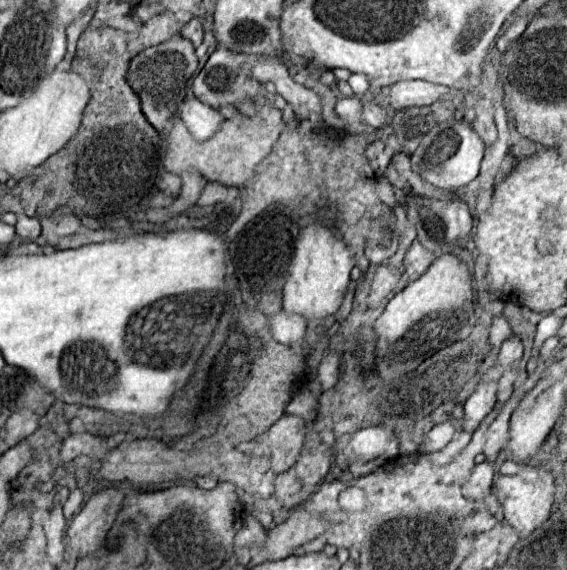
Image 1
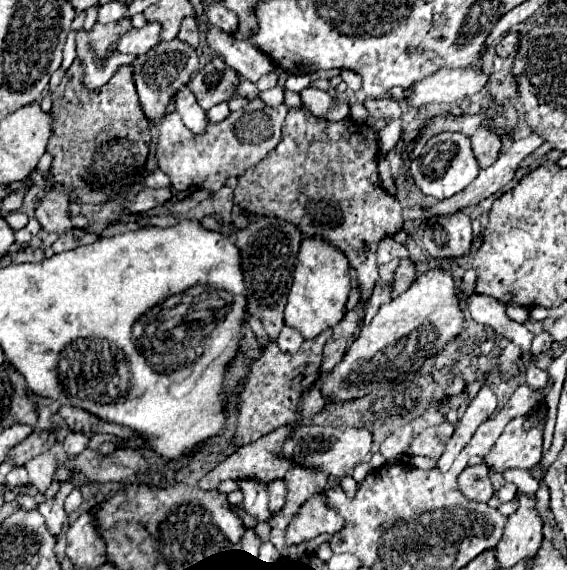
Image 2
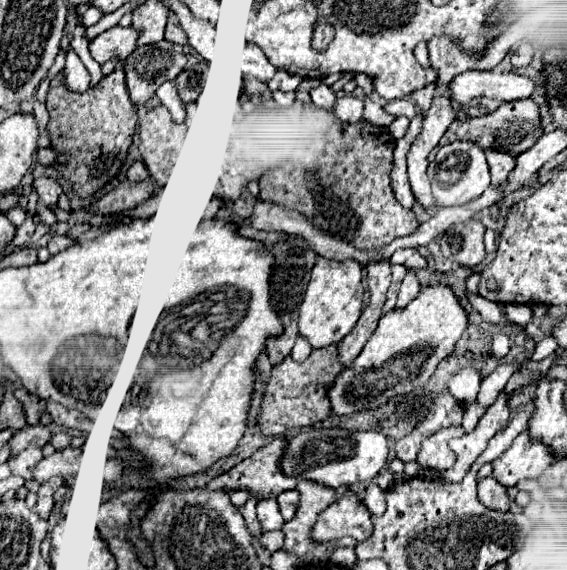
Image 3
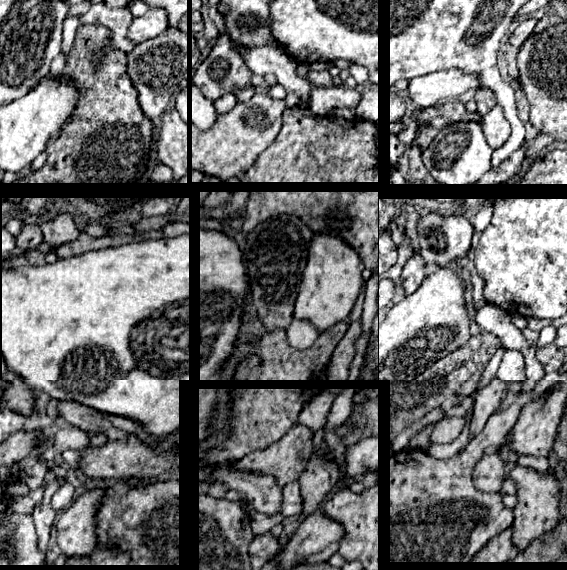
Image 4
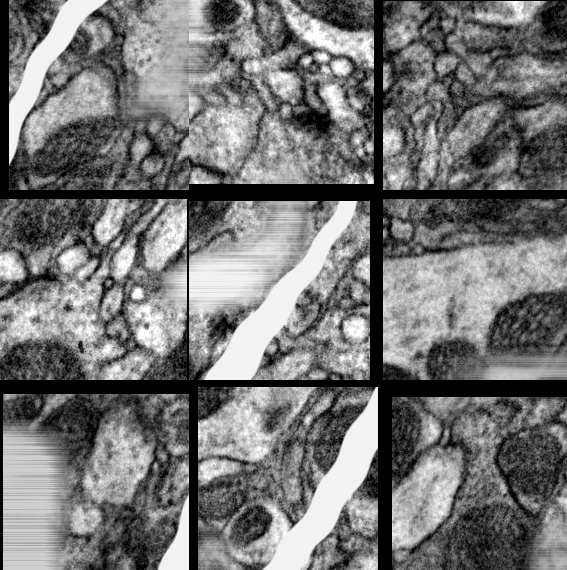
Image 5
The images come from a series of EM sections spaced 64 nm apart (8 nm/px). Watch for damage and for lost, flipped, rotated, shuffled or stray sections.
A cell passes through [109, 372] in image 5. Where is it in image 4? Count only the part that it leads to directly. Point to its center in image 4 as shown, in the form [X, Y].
[499, 551]

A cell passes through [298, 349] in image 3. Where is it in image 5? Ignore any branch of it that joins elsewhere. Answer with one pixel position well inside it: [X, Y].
[82, 517]

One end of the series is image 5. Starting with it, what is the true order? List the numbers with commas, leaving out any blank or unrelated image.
5, 1, 4, 2, 3

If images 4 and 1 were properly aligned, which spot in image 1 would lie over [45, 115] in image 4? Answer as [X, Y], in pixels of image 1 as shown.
[48, 122]

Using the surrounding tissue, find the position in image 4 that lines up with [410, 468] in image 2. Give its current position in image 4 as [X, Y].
[421, 459]

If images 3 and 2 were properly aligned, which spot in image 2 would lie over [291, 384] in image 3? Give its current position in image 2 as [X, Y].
[279, 381]

